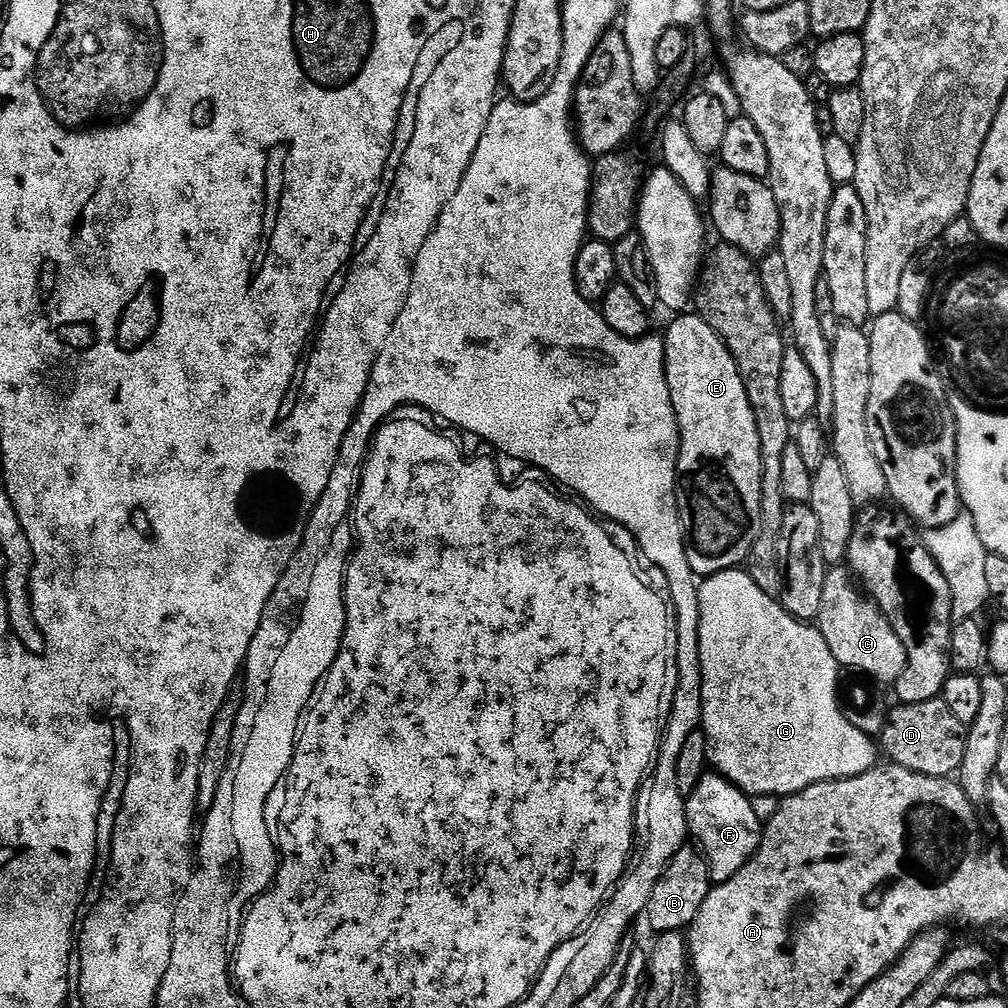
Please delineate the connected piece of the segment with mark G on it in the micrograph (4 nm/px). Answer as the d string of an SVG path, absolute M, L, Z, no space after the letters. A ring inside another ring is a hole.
M731 568L705 576L699 586L702 731L708 743L708 764L752 798L790 798L796 792L807 792L811 784L871 773L878 764L877 741L846 722L836 693L842 669L819 627L796 620L746 570Z

